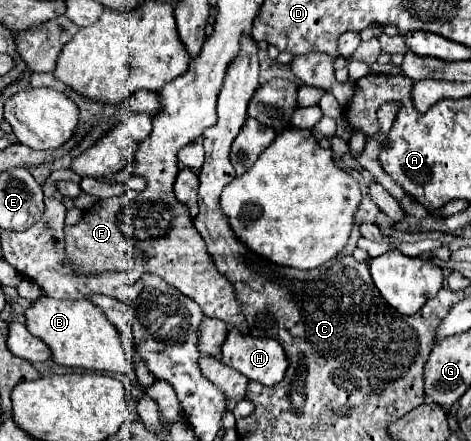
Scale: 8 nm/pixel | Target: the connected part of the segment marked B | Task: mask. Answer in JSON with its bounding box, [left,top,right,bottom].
[25,296,131,374]

